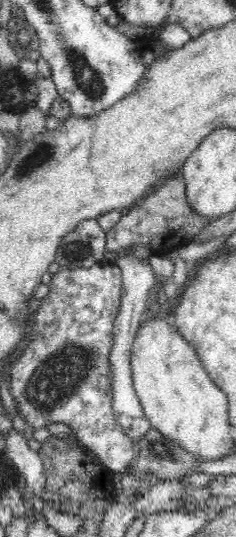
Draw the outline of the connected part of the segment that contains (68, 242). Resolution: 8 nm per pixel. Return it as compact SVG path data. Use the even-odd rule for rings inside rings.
M91 219L81 221L63 237L54 258L60 267L88 268L104 259L105 250L106 233L97 220Z

